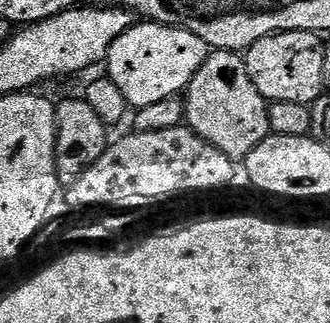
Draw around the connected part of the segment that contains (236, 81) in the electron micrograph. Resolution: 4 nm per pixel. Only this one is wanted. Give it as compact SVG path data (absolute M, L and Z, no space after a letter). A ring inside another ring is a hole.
M211 50L206 56L204 65L200 65L200 69L194 74L189 87L186 88L184 92L184 102L186 105L185 122L188 124L190 130L195 131L200 138L204 141L208 141L216 149L220 149L229 157L229 159L233 159L235 161L245 160L246 155L248 153L252 153L252 149L256 149L256 145L260 145L260 141L264 141L266 136L271 134L270 122L268 121L268 101L264 96L262 96L260 89L256 89L256 85L252 85L252 77L248 77L245 58L243 58L243 56L237 51Z

